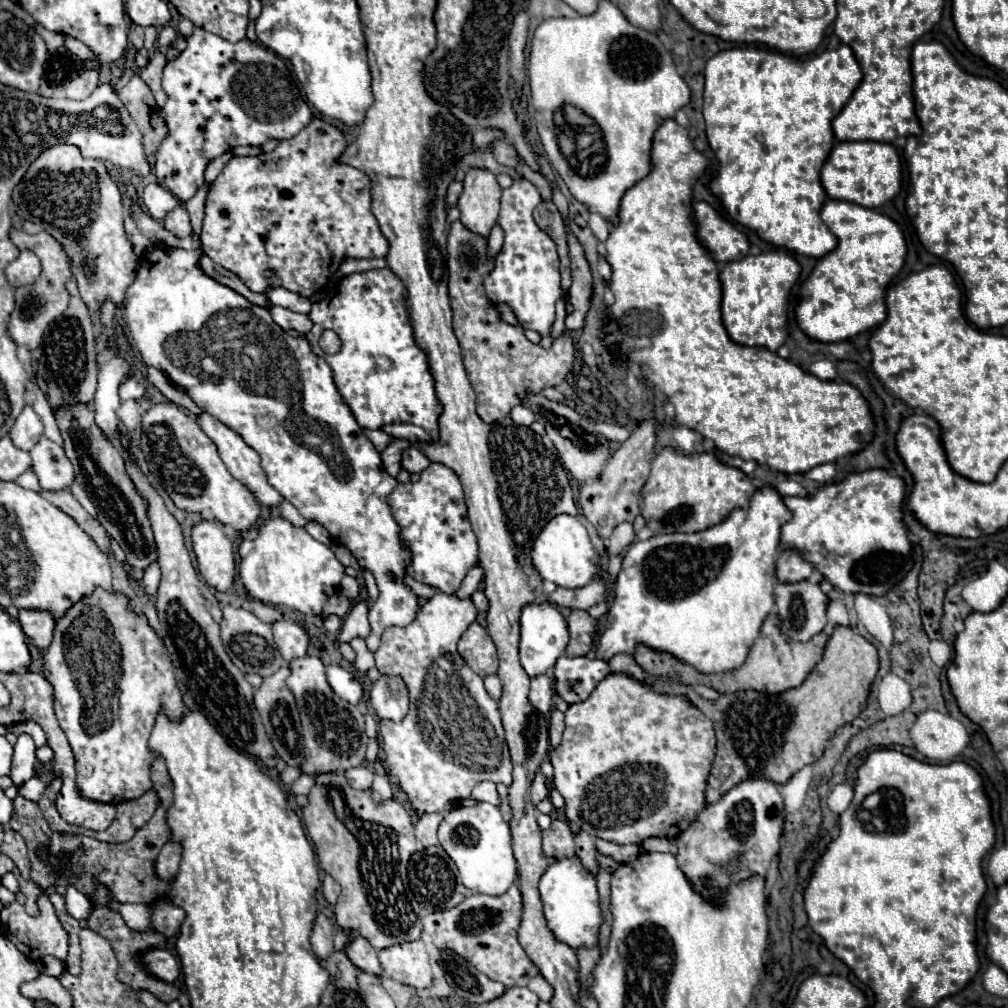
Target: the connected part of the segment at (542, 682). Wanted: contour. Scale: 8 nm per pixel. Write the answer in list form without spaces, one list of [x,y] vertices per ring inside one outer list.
[[[546,672],[544,676],[538,676],[532,680],[528,700],[536,710],[546,714],[550,712],[550,706],[552,706],[552,694],[554,694],[554,676],[552,672]]]

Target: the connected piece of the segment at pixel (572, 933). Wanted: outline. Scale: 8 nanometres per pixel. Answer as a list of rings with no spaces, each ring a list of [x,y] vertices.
[[[578,856],[558,858],[540,878],[540,898],[544,904],[544,916],[548,928],[556,940],[568,944],[570,948],[594,948],[598,944],[600,926],[604,922],[600,908],[600,894],[596,888],[596,876],[588,872]]]

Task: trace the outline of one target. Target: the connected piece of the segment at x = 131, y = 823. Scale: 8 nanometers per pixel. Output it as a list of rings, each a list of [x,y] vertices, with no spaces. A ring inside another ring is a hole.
[[[146,792],[144,796],[128,802],[120,802],[116,808],[116,826],[110,826],[104,832],[86,832],[88,836],[102,840],[102,842],[126,842],[134,836],[134,832],[144,826],[154,810],[156,810],[158,798],[154,792]]]

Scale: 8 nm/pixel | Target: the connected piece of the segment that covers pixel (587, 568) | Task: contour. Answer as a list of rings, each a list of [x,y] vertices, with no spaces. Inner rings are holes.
[[[560,514],[544,526],[532,548],[532,562],[544,580],[562,588],[582,588],[596,578],[596,550],[590,536],[578,518],[568,514]]]

